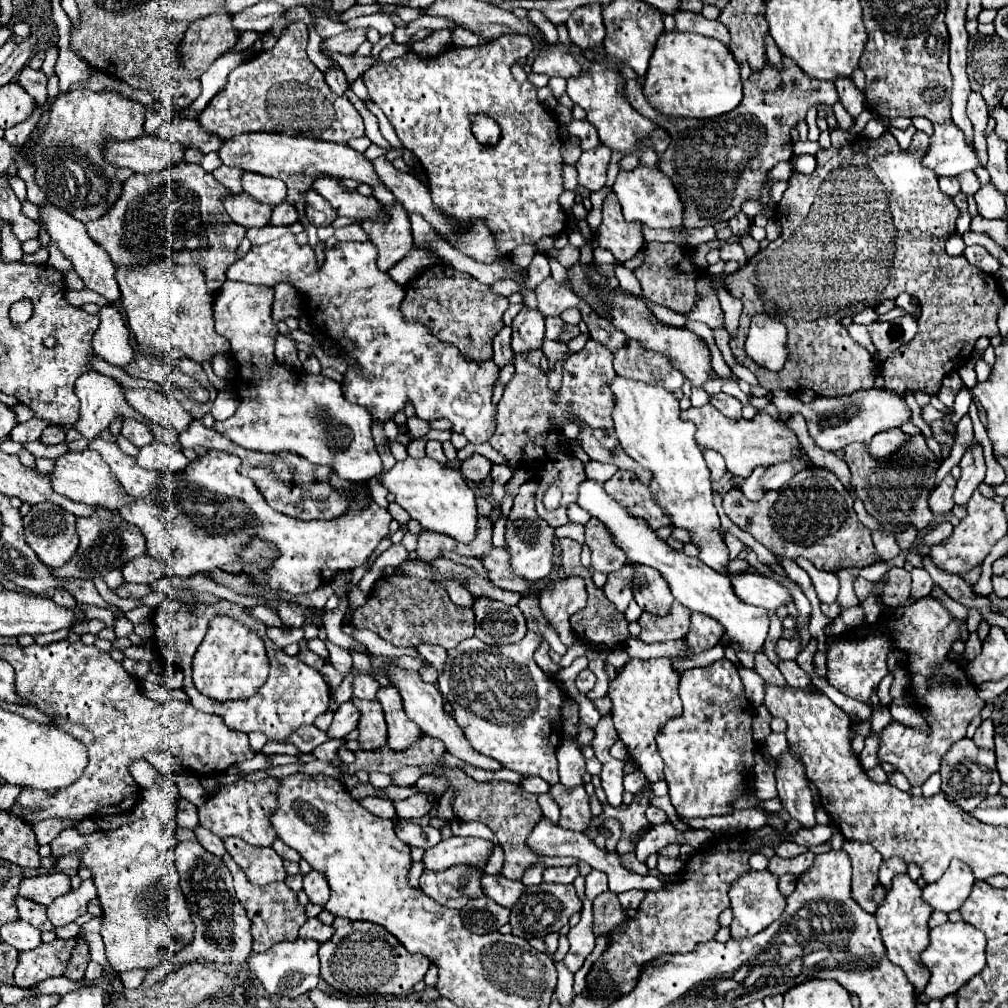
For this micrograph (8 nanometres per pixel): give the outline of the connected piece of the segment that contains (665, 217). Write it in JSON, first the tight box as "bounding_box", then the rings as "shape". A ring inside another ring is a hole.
{"bounding_box":[614,167,682,227],"shape":[[[636,167],[632,171],[620,171],[614,183],[614,193],[620,199],[624,219],[638,221],[648,227],[676,227],[682,225],[682,203],[680,197],[666,175],[660,171],[650,171],[648,167]]]}

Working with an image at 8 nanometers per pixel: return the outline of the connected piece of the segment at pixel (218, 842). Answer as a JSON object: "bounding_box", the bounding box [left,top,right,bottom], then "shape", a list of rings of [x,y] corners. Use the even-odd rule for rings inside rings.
{"bounding_box":[196,827,226,857],"shape":[[[198,827],[198,829],[196,829],[196,837],[198,837],[200,845],[202,845],[206,851],[210,851],[212,855],[218,855],[218,857],[224,857],[224,855],[226,855],[224,841],[222,841],[222,839],[218,839],[216,835],[212,835],[210,831],[206,831],[206,829]]]}

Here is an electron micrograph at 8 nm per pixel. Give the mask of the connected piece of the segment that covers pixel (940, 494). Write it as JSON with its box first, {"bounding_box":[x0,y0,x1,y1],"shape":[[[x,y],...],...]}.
{"bounding_box":[928,475,956,515],"shape":[[[946,475],[944,481],[930,493],[928,505],[930,505],[930,511],[934,515],[942,515],[942,513],[948,513],[950,511],[954,487],[956,487],[956,479],[952,475]]]}

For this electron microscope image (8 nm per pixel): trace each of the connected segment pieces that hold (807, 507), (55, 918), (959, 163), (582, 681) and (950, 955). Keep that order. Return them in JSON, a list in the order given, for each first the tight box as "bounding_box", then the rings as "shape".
[{"bounding_box":[722,467,876,571],"shape":[[[808,467],[800,471],[798,475],[794,475],[794,479],[786,487],[776,491],[766,491],[766,495],[756,503],[748,501],[742,495],[742,491],[734,487],[724,495],[722,507],[724,507],[724,513],[732,519],[732,523],[736,523],[742,531],[748,531],[774,555],[782,555],[792,561],[796,561],[798,557],[804,557],[816,569],[822,569],[822,571],[840,571],[846,567],[868,567],[876,561],[870,531],[858,521],[854,511],[854,499],[844,489],[840,479],[826,467]]]},{"bounding_box":[48,879,96,929],"shape":[[[92,879],[82,881],[80,889],[70,891],[64,897],[58,897],[50,907],[48,907],[48,919],[52,921],[54,929],[64,927],[72,921],[76,921],[80,915],[86,913],[88,901],[96,897],[96,885]]]},{"bounding_box":[924,121,980,177],"shape":[[[950,121],[944,125],[934,125],[934,135],[930,139],[930,151],[924,157],[926,167],[930,167],[938,177],[954,177],[958,173],[980,167],[980,157],[974,143],[966,141],[966,135]]]},{"bounding_box":[576,668,596,695],"shape":[[[589,668],[580,671],[578,677],[576,677],[576,687],[581,694],[586,695],[592,691],[594,689],[594,683],[596,683],[596,677],[594,677],[594,673]]]},{"bounding_box":[920,921,986,1003],"shape":[[[966,921],[938,925],[930,931],[930,945],[922,951],[920,959],[930,969],[932,977],[924,989],[922,1003],[928,1003],[936,997],[946,997],[948,993],[956,993],[966,981],[970,981],[974,975],[978,975],[984,969],[984,951],[986,951],[986,937],[982,931],[974,929],[974,925]]]}]

